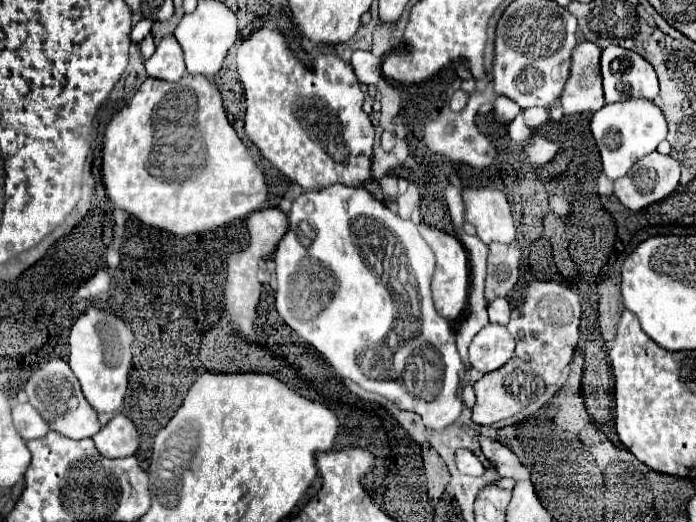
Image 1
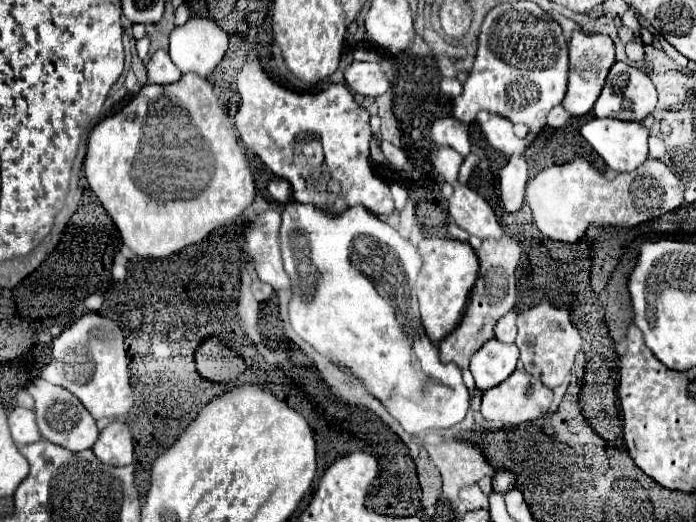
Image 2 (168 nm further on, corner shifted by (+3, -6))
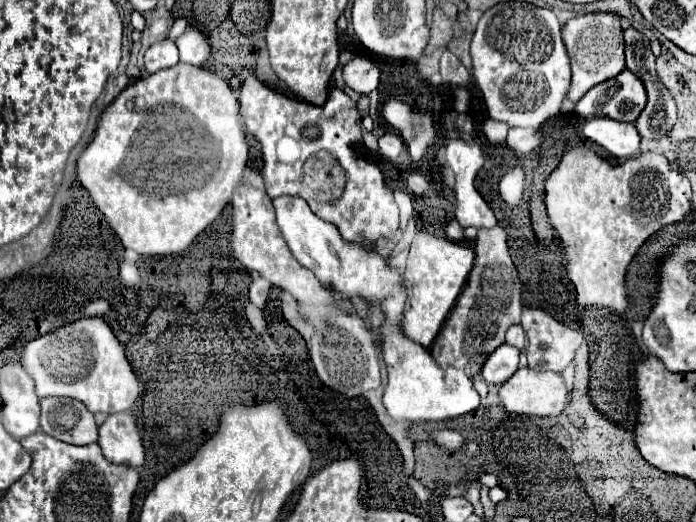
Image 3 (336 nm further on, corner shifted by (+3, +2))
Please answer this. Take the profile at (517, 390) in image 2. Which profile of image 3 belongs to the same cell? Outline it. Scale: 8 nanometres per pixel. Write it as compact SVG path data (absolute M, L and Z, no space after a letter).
M519 368L507 382L499 388L499 400L511 414L527 414L527 416L557 416L563 412L569 402L569 392L561 374L555 372L537 372L531 368Z

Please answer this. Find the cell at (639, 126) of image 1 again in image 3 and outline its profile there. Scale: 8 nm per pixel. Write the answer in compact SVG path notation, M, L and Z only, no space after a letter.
M599 116L597 120L587 120L583 124L583 134L609 150L615 158L633 158L641 150L641 136L635 124Z

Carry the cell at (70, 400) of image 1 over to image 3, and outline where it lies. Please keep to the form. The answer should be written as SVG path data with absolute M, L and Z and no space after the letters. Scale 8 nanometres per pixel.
M49 396L41 400L41 430L61 442L85 446L97 442L97 424L85 404Z

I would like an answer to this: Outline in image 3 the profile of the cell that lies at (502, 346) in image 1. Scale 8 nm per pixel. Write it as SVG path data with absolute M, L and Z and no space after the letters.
M501 344L497 350L493 350L481 368L485 382L503 384L505 380L509 380L519 366L519 354L521 352L511 344Z

